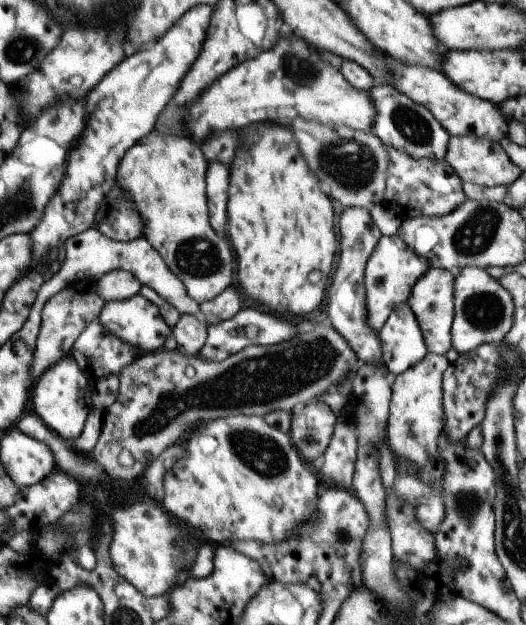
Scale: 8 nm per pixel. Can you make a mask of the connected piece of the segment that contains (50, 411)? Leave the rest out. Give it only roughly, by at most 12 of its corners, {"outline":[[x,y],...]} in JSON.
{"outline":[[72,357],[34,380],[32,411],[64,441],[80,435],[92,388]]}

